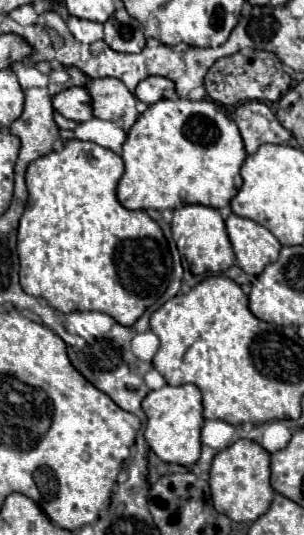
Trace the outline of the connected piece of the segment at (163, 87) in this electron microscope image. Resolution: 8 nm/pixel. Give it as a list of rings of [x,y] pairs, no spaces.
[[[146,77],[144,81],[138,83],[134,95],[142,103],[152,105],[152,103],[158,103],[162,99],[174,99],[176,91],[174,91],[174,83],[166,77]]]

